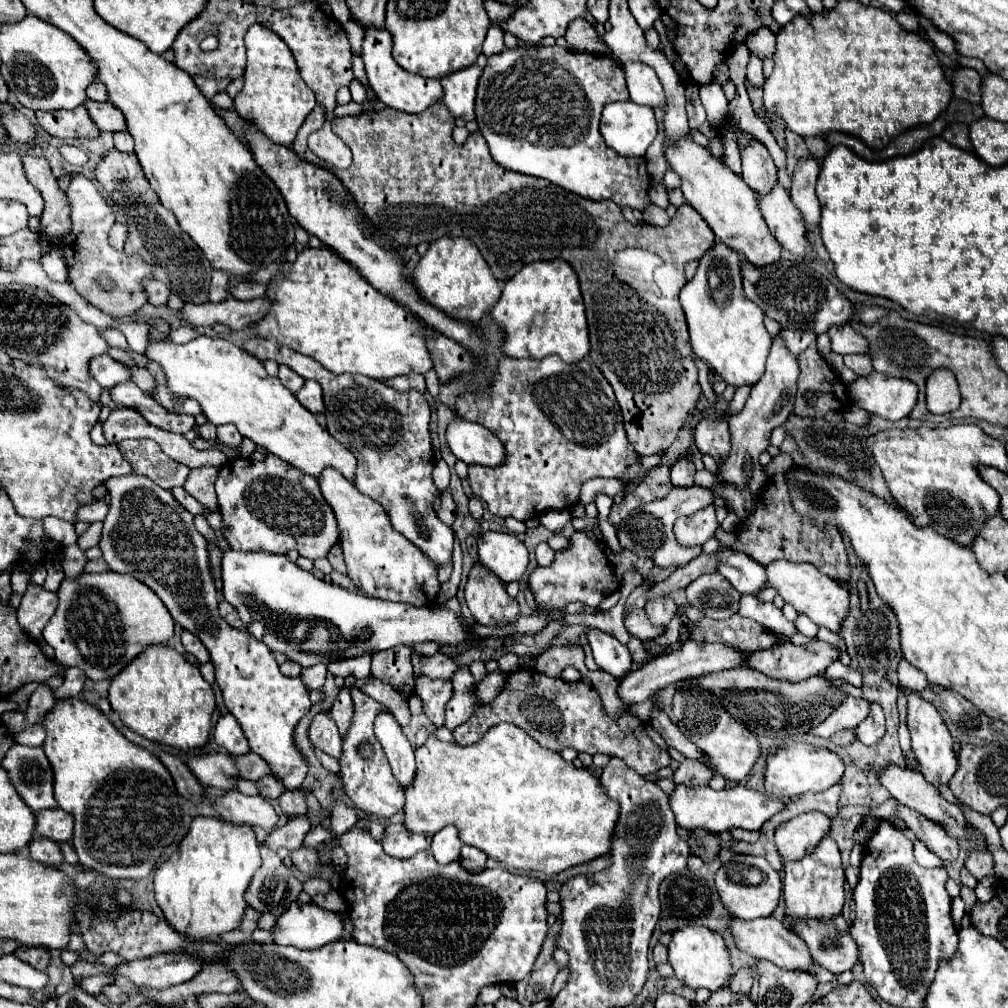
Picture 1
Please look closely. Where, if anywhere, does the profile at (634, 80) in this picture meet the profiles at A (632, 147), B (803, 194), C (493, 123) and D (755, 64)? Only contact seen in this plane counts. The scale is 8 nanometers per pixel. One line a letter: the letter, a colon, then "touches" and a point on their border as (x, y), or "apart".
A: touches (640, 104)
B: apart
C: touches (626, 81)
D: apart

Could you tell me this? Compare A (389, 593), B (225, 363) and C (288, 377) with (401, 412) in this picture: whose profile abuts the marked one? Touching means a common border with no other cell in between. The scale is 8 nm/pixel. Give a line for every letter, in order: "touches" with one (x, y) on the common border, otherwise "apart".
A: touches (393, 525)
B: touches (346, 449)
C: touches (293, 370)

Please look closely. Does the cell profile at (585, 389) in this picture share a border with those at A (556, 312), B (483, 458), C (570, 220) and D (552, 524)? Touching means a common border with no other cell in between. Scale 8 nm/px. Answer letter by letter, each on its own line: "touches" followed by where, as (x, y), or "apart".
A: touches (545, 357)
B: touches (494, 435)
C: touches (617, 402)
D: touches (554, 509)

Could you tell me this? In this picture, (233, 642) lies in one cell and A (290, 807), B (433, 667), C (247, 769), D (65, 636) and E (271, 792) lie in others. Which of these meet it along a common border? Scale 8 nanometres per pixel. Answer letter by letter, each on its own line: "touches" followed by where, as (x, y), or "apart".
A: touches (294, 790)
B: apart
C: touches (262, 759)
D: touches (150, 589)
E: touches (278, 780)

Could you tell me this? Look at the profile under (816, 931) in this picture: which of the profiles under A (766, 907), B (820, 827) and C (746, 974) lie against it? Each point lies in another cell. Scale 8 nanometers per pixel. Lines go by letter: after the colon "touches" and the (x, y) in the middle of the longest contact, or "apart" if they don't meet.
A: apart
B: apart
C: apart

